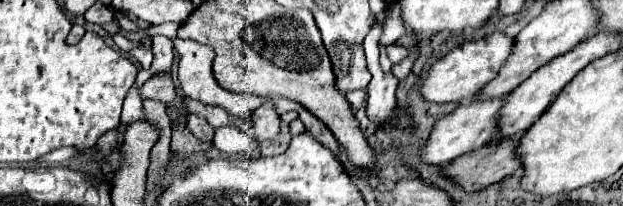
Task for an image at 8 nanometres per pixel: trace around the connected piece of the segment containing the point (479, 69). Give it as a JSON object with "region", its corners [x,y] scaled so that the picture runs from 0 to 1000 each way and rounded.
{"region":[[[793,155],[787,175],[754,194],[735,233],[729,233],[722,262],[706,282],[687,350],[687,379],[677,408],[677,466],[687,495],[738,495],[754,485],[767,466],[803,350],[803,330],[812,311],[815,272],[822,262],[825,184],[815,184],[809,155]]]}

